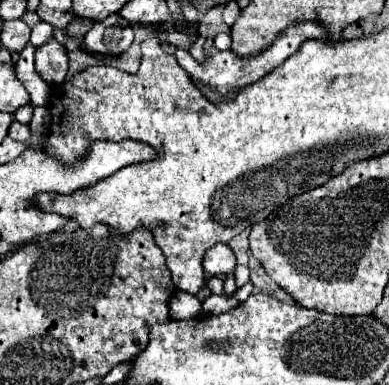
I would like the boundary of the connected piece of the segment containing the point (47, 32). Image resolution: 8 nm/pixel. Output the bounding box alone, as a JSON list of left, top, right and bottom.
[30,21,54,45]

